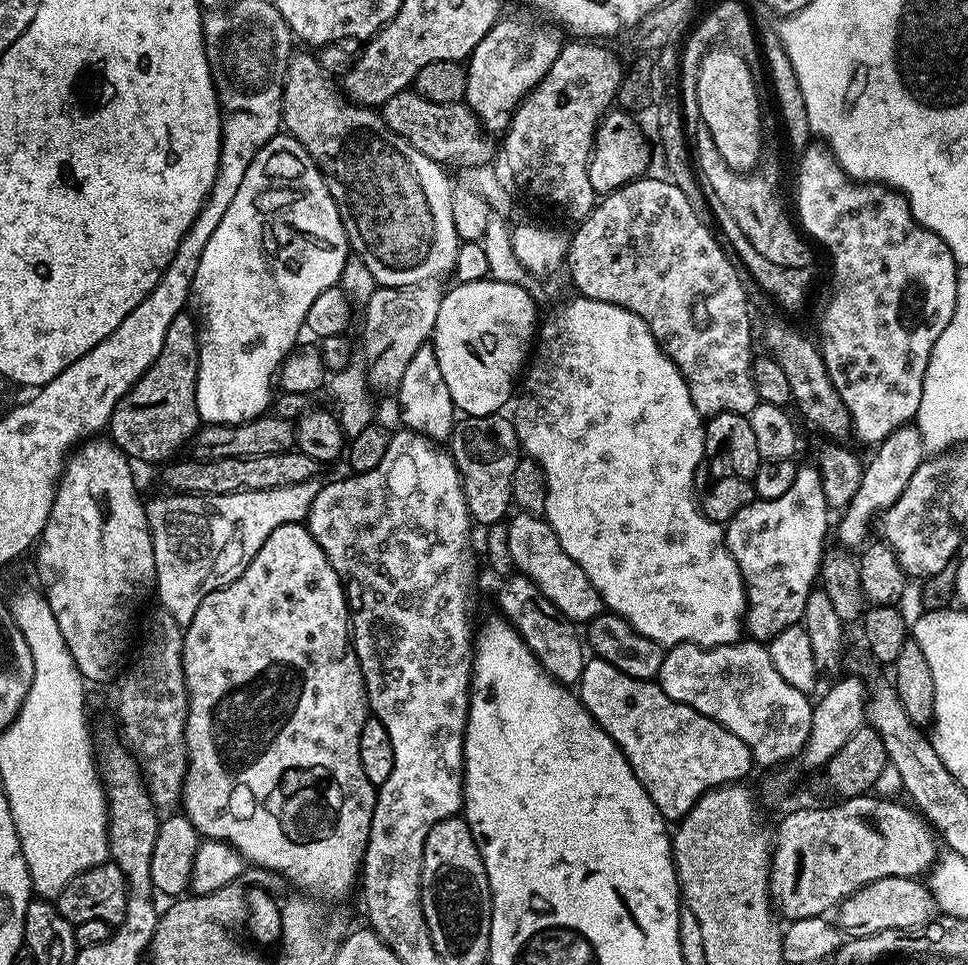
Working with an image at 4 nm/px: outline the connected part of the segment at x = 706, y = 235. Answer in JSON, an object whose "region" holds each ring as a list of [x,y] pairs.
{"region":[[[648,179],[632,180],[629,184],[623,184],[618,190],[607,193],[592,209],[592,213],[575,225],[576,233],[570,236],[568,240],[566,272],[569,272],[576,279],[577,289],[575,291],[579,295],[591,300],[601,300],[602,302],[610,302],[623,308],[629,308],[631,312],[638,314],[638,318],[642,318],[642,322],[646,322],[650,334],[654,334],[660,349],[674,362],[674,366],[678,366],[678,370],[690,390],[690,398],[699,410],[701,417],[711,418],[723,412],[733,412],[739,416],[747,416],[749,412],[754,410],[758,401],[754,378],[752,377],[752,361],[754,359],[754,351],[752,352],[752,316],[748,313],[748,292],[744,289],[743,282],[740,281],[741,273],[738,271],[733,257],[726,251],[725,245],[718,239],[717,233],[711,227],[708,229],[704,225],[704,220],[700,217],[701,213],[698,209],[690,206],[690,198],[686,198],[686,194],[682,194],[682,190],[678,190],[678,186],[673,184],[671,179]]]}

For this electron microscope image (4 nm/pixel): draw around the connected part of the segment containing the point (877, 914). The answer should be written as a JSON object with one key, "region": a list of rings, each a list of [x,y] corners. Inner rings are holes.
{"region":[[[887,876],[878,878],[878,882],[870,882],[838,905],[840,920],[838,924],[849,937],[869,936],[878,934],[882,930],[895,928],[919,928],[929,923],[932,915],[937,915],[938,909],[932,891],[927,883],[911,876]]]}

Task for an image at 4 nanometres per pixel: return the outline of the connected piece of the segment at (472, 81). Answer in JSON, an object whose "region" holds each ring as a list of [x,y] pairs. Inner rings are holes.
{"region":[[[512,16],[497,20],[496,25],[474,46],[466,61],[468,77],[463,103],[480,119],[481,126],[489,134],[503,134],[508,131],[516,108],[524,97],[532,91],[538,82],[554,66],[562,47],[562,32],[551,22],[539,24],[528,16]]]}

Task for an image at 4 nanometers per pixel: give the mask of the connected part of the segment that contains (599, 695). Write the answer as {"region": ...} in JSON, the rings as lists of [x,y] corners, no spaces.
{"region":[[[599,658],[585,659],[582,678],[578,685],[578,695],[580,700],[586,706],[588,713],[598,722],[598,726],[602,726],[602,730],[606,730],[606,734],[610,734],[610,738],[614,738],[614,742],[620,747],[622,754],[628,760],[628,764],[634,770],[638,782],[642,782],[646,794],[650,794],[654,806],[658,806],[658,810],[664,815],[665,821],[679,822],[681,818],[683,818],[683,816],[696,805],[698,798],[700,796],[705,796],[711,788],[720,788],[724,784],[734,784],[743,781],[745,779],[744,775],[746,775],[751,768],[754,768],[754,761],[750,754],[750,750],[746,746],[746,742],[742,742],[742,738],[738,738],[738,734],[730,734],[730,730],[726,730],[718,722],[714,722],[708,716],[698,714],[698,710],[694,710],[682,702],[674,702],[674,698],[670,698],[662,691],[662,689],[660,689],[659,683],[634,678],[630,674],[618,670],[618,666],[614,666],[610,662],[606,662]]]}

